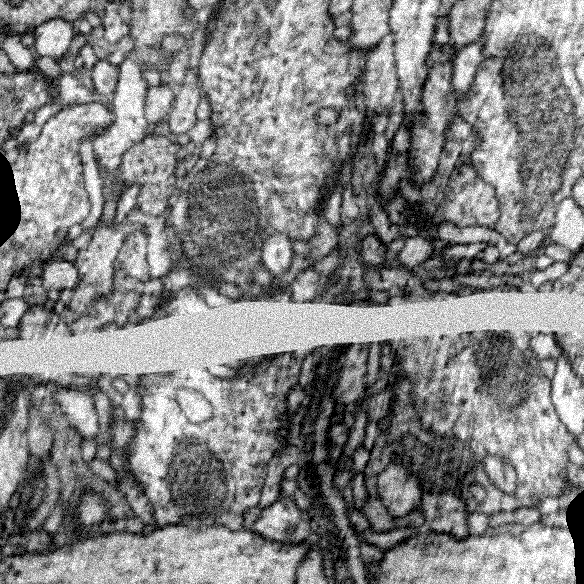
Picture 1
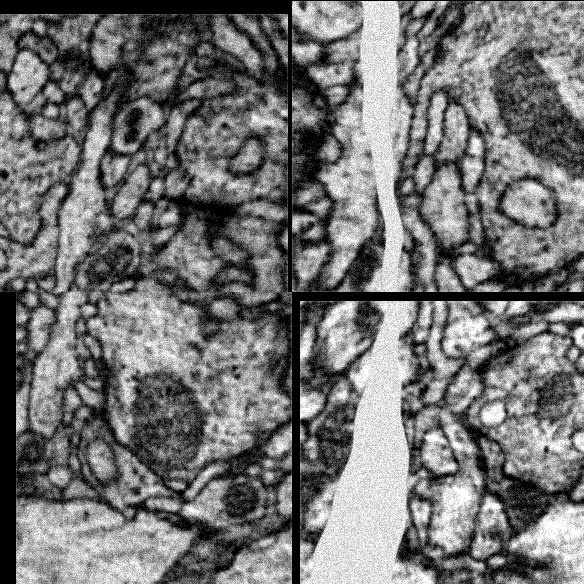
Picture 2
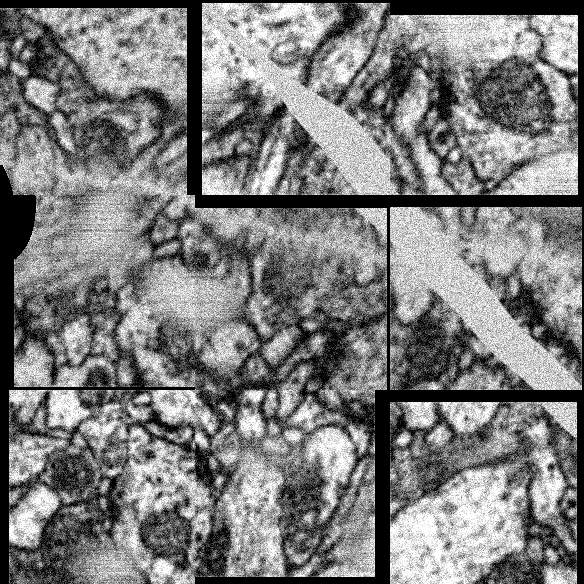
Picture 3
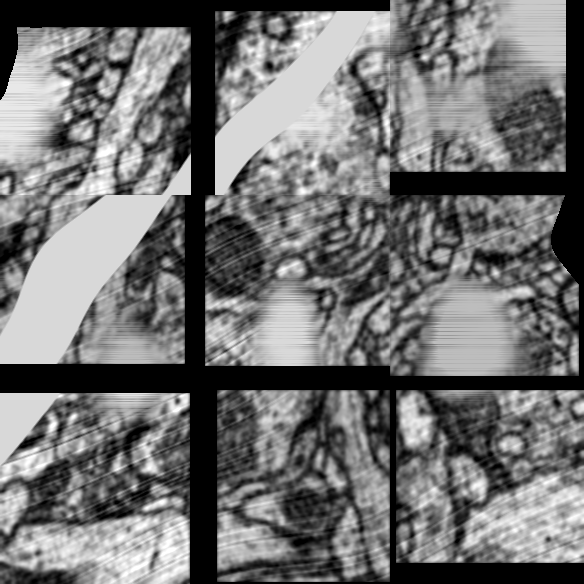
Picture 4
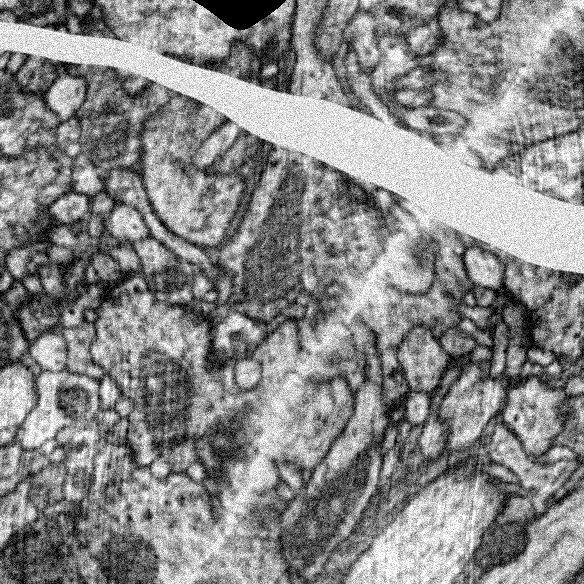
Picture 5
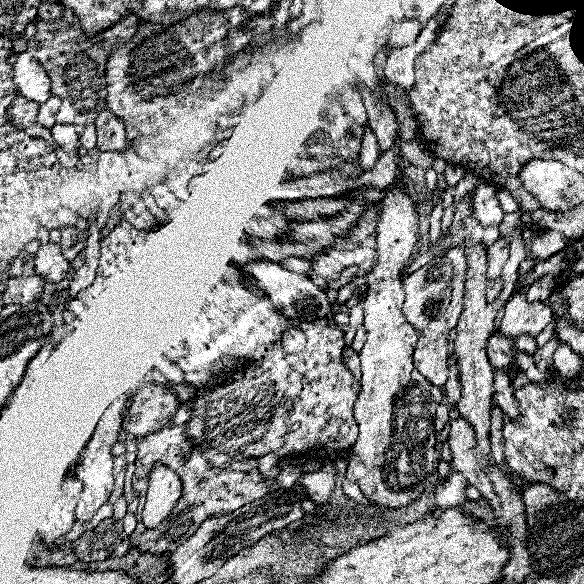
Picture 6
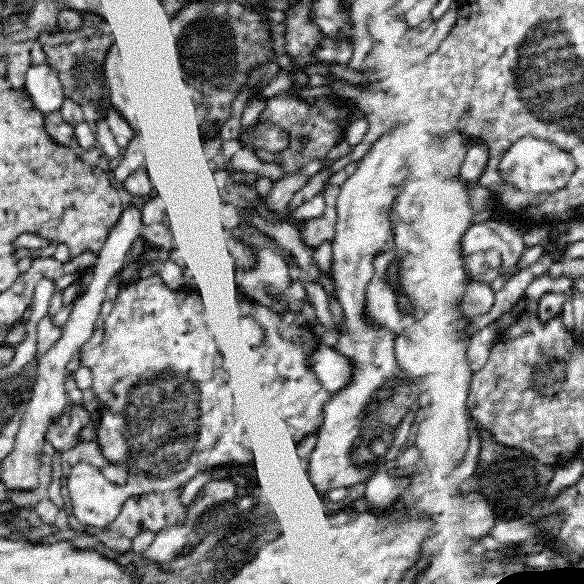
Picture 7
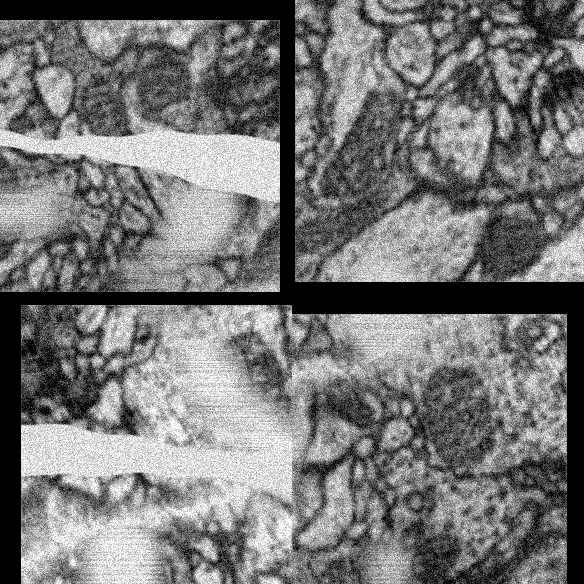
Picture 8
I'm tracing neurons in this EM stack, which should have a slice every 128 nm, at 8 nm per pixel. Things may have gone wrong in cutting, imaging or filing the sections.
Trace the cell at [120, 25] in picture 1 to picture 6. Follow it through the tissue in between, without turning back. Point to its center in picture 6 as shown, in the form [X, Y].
[112, 136]

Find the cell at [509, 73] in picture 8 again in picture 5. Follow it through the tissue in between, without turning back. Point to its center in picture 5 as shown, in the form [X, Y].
[535, 413]

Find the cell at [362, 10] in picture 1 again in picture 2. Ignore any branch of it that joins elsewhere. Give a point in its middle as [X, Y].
[353, 182]

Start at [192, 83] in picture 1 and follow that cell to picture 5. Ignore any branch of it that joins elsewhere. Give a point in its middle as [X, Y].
[167, 275]

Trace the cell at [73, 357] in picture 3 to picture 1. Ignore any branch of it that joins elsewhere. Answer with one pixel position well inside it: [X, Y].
[13, 310]

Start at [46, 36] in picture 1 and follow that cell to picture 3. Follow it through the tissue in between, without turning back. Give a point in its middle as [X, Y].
[41, 94]

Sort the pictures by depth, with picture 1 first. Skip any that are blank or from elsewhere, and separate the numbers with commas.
1, 4, 2, 7, 6, 8, 5, 3

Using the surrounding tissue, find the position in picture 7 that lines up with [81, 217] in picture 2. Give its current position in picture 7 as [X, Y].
[118, 214]

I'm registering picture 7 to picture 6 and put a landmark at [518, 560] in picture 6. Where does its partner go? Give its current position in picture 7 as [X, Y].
[476, 514]

